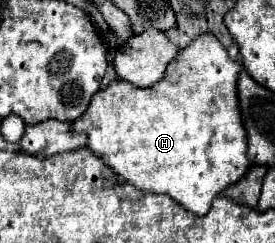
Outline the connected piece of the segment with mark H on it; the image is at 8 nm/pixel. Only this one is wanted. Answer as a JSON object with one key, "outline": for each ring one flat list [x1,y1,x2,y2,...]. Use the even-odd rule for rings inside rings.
{"outline":[[207,32,207,34,203,34,203,36,197,36,187,48,183,48,181,52,177,52,175,60,167,66,165,76,163,76,159,82,155,82,153,86,149,86,149,88,135,88,135,86,127,84,127,82,115,80,113,84,109,84,105,90,99,90,99,92,93,96,87,112,85,112,79,120,73,122,73,128,75,128,75,132,81,132,81,134,87,134,87,136,89,136,87,146,89,146,95,154,99,154,99,156,105,160,107,166,111,166,111,168,115,170,115,174,119,176,119,180,121,180,123,184,131,184,131,186,135,186,135,188,139,188,139,190,143,188,145,192,167,194,167,196,171,196,177,204,181,204,185,210,191,210,191,214,195,214,195,216,205,216,205,214,209,212,209,208,211,208,213,198,219,196,225,188,229,188,235,180,241,180,241,178,245,176,247,168,255,166,253,160,249,160,249,156,247,156,247,130,243,128,243,120,241,120,241,112,239,112,237,78,239,78,241,70,243,70,243,64,241,64,239,60,231,60,231,58,227,56,227,50,221,46,221,42,219,42,213,34]]}

